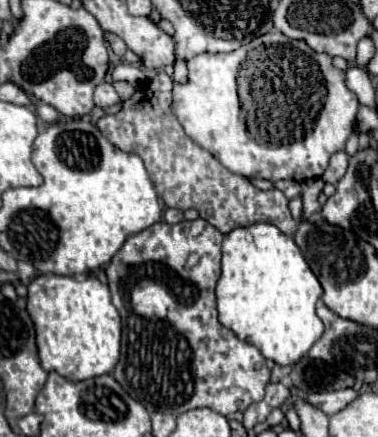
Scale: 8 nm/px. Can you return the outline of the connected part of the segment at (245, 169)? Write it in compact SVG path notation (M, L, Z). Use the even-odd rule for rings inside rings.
M275 28L261 37L255 37L248 44L241 45L237 51L197 55L187 61L187 67L187 83L173 83L173 115L197 145L213 153L223 167L247 179L269 179L275 183L279 179L307 181L321 177L327 169L329 157L345 147L347 137L355 129L359 105L357 95L345 87L345 73L333 67L329 55L321 55L307 43L289 39ZM272 46L275 46L275 51L269 51Z

